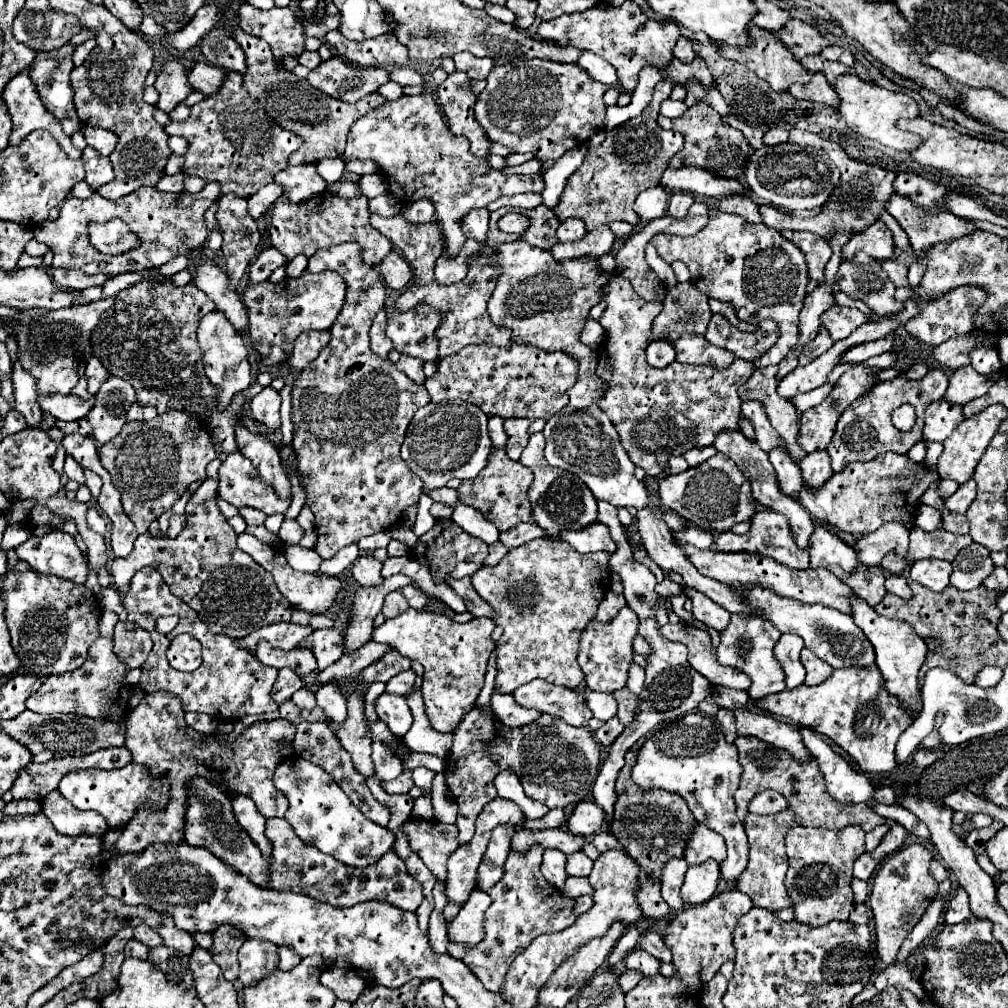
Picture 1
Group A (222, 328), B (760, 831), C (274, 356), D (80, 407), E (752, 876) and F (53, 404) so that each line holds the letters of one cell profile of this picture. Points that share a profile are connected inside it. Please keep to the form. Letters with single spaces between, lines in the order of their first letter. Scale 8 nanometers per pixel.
A
B E
C
D F

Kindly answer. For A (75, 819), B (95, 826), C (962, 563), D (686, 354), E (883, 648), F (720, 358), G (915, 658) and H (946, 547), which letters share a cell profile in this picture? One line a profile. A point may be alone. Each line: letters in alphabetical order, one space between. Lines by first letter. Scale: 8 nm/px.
A B
C
D F
E G
H

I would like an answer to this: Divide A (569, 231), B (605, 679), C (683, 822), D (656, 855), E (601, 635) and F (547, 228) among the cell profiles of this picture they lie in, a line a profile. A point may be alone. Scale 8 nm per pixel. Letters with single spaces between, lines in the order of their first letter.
A
B E
C D
F

